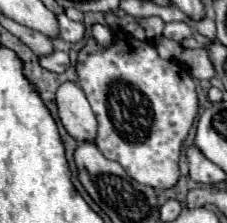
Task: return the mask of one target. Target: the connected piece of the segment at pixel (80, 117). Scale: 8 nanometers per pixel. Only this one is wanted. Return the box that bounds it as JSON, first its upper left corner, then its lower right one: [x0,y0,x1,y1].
[56,82,96,142]

